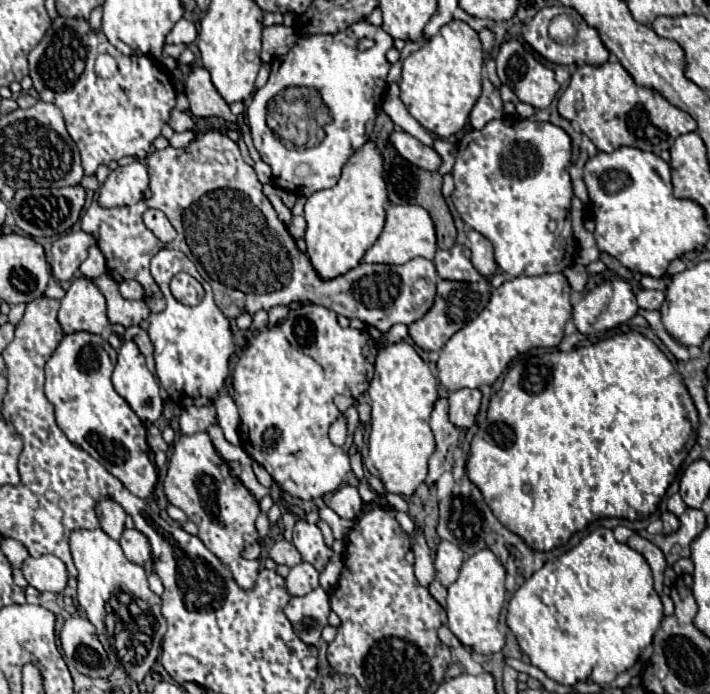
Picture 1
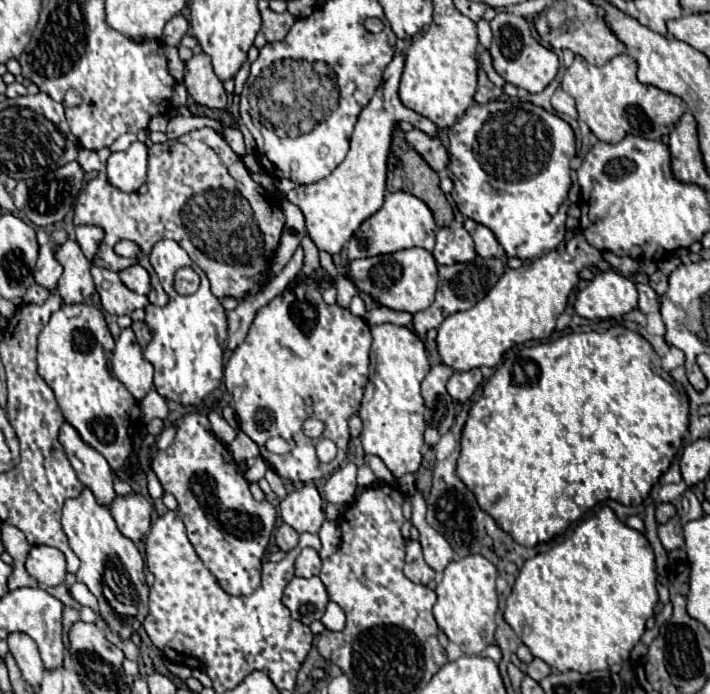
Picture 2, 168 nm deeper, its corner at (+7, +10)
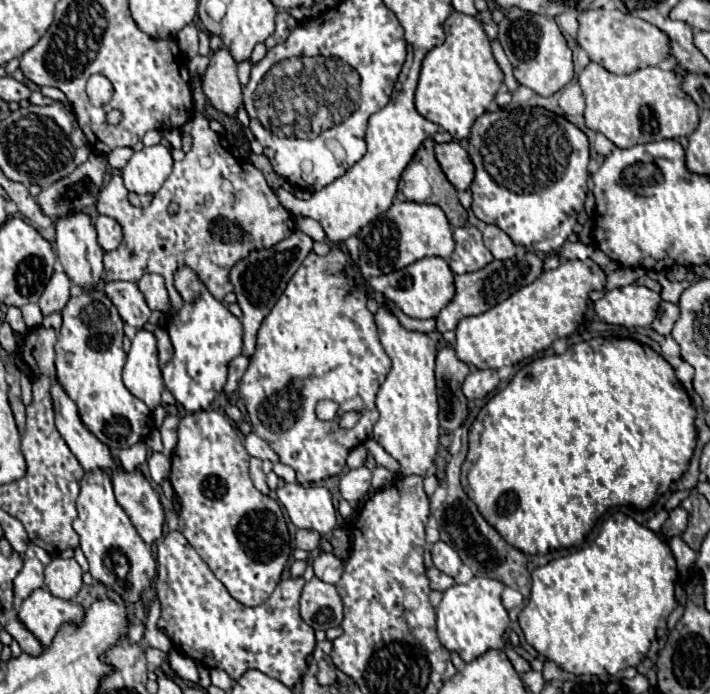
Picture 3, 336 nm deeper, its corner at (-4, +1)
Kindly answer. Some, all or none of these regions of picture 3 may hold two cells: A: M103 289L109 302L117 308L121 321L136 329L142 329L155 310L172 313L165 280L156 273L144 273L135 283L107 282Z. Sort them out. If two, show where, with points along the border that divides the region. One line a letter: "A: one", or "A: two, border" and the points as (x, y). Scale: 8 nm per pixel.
A: two, border (134, 283), (137, 285), (147, 305), (153, 310)

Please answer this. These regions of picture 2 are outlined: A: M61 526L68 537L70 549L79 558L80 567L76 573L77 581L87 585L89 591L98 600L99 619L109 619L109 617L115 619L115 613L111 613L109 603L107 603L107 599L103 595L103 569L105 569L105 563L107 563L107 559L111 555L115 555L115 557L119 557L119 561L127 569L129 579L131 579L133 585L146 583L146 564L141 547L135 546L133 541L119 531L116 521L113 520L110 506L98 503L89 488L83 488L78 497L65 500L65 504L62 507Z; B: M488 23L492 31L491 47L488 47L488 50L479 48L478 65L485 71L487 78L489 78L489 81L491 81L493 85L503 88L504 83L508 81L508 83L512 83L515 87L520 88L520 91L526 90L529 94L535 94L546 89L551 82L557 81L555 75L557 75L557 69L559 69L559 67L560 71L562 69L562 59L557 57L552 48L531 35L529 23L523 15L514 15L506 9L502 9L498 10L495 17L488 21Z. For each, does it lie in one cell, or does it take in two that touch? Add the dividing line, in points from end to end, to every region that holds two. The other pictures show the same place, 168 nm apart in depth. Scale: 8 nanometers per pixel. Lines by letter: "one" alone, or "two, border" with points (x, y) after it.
A: one
B: two, border (488, 50), (496, 72), (505, 82)

